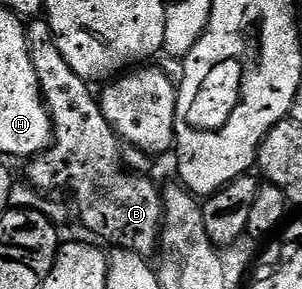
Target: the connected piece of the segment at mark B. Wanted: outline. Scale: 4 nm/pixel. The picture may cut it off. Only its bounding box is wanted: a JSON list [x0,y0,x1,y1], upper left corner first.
[26,18,163,257]

